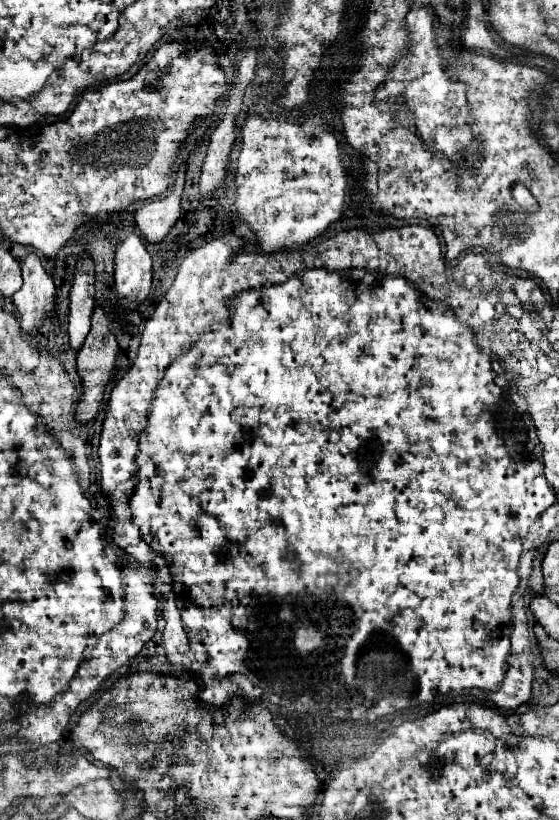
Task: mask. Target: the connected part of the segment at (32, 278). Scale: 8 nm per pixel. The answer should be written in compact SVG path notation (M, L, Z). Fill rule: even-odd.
M37 255L21 261L23 287L13 295L13 303L21 315L21 329L25 333L39 333L39 327L55 311L55 285L41 265Z

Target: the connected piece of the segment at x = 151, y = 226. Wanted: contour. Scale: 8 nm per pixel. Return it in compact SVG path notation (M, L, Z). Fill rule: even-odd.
M185 169L177 173L175 185L165 197L145 201L143 207L139 207L139 211L135 213L135 223L149 243L161 243L169 235L171 227L179 221L183 177L185 177Z

